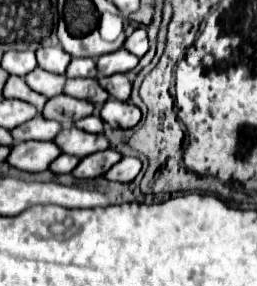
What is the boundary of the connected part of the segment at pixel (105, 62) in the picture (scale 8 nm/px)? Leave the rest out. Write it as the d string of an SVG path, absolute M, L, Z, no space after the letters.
M120 48L116 52L110 52L110 54L104 54L98 58L98 62L96 62L98 78L112 76L118 72L128 72L128 70L136 68L136 64L138 64L138 56L130 54L126 48Z

